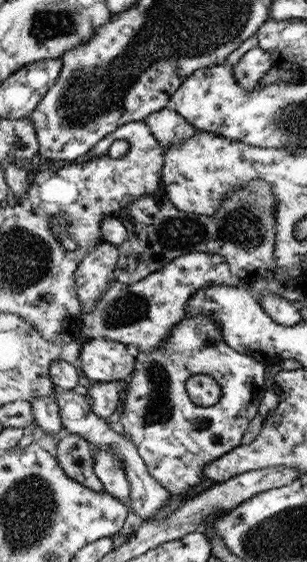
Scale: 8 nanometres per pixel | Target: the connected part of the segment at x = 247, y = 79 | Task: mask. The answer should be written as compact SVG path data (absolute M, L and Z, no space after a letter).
M253 48L249 50L243 58L234 65L233 72L240 86L245 90L253 90L258 88L260 78L265 76L265 72L273 66L272 57L261 48Z

